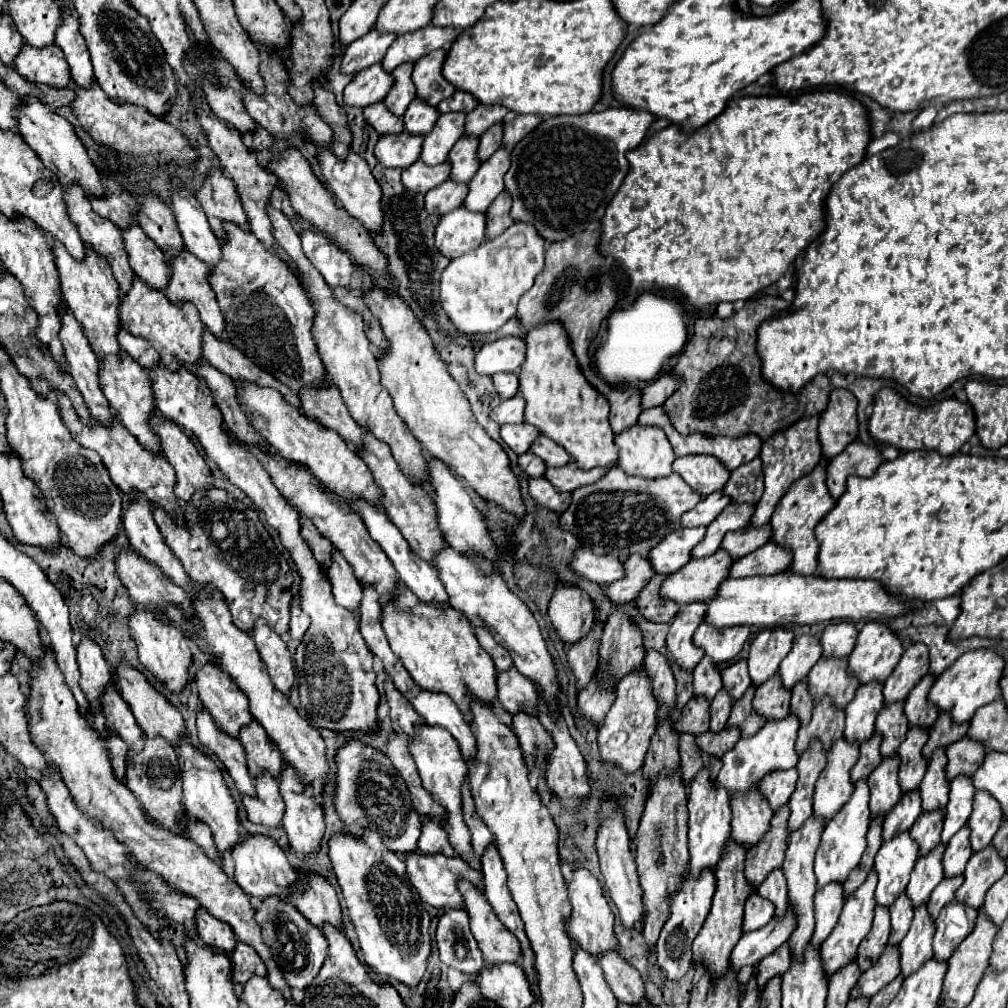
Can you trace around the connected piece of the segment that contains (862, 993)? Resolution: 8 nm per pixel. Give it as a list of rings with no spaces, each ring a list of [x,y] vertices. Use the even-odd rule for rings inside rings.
[[[884,949],[880,959],[876,961],[876,965],[872,965],[872,969],[868,969],[866,973],[860,975],[856,987],[850,993],[850,999],[860,999],[860,997],[870,999],[880,989],[884,989],[900,973],[898,957],[900,957],[898,949]]]

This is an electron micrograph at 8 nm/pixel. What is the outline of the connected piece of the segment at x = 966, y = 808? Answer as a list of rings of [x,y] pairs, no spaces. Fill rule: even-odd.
[[[956,777],[950,783],[950,801],[944,813],[944,829],[942,829],[942,843],[948,843],[968,821],[974,801],[974,789],[970,777]]]

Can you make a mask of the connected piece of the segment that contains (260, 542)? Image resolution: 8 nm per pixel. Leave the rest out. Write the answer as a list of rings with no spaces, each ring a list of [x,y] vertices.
[[[196,489],[192,499],[186,503],[184,509],[184,525],[180,525],[170,513],[166,513],[160,505],[152,505],[152,515],[154,521],[166,541],[166,545],[174,551],[174,555],[182,561],[184,571],[188,573],[188,577],[200,585],[214,585],[222,595],[224,601],[232,613],[232,621],[244,629],[250,631],[256,617],[264,617],[266,623],[270,625],[272,631],[276,631],[278,635],[288,631],[288,621],[290,621],[290,585],[294,581],[292,571],[290,571],[290,563],[288,557],[284,553],[284,549],[280,545],[276,545],[276,541],[270,537],[266,525],[260,521],[260,515],[254,507],[246,505],[240,499],[230,499],[228,491],[224,489]]]

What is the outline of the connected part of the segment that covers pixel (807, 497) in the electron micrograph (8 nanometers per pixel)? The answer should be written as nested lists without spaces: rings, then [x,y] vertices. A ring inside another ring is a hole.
[[[822,459],[806,477],[802,477],[800,481],[796,481],[788,493],[780,499],[774,515],[772,515],[772,537],[770,543],[776,543],[788,551],[792,551],[792,563],[788,565],[786,571],[798,573],[798,575],[814,575],[816,573],[816,537],[814,537],[814,525],[820,521],[820,517],[824,517],[824,513],[828,513],[832,509],[832,505],[836,503],[828,489],[826,489],[826,481],[824,481],[824,467],[826,467],[826,459]]]

